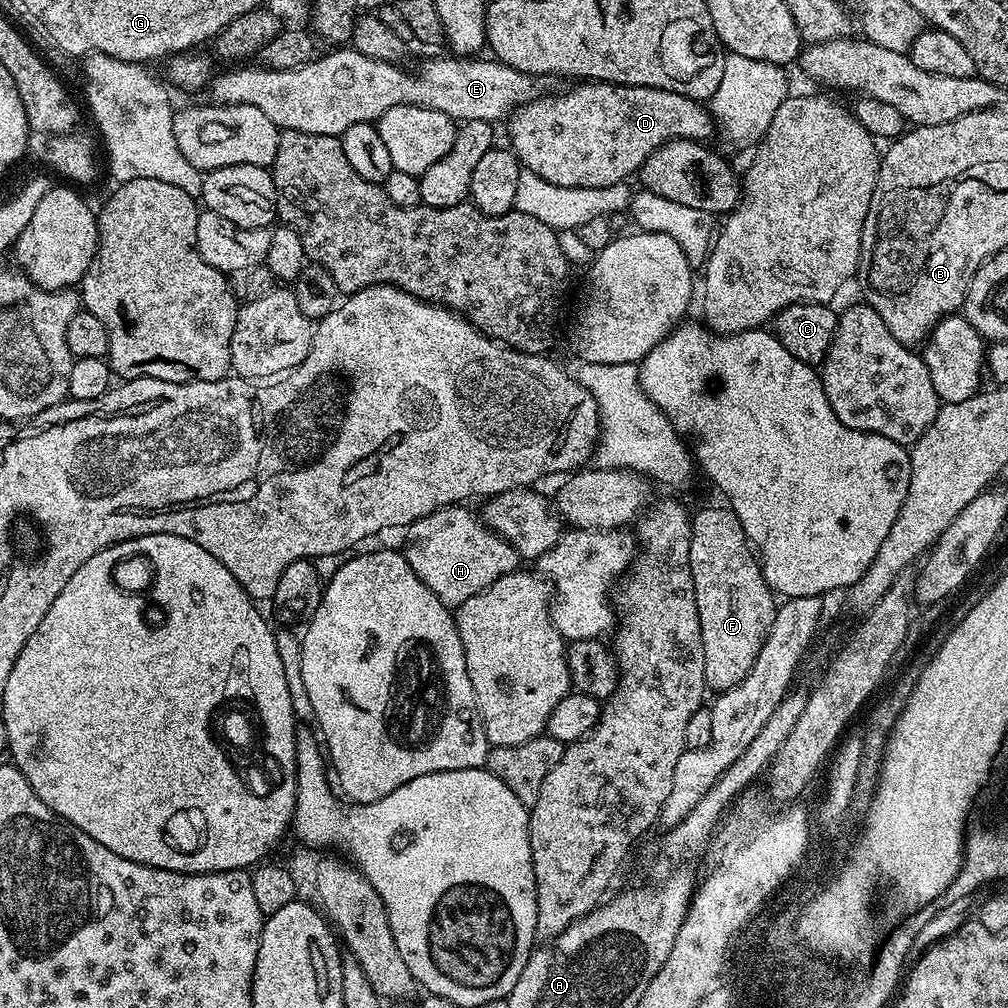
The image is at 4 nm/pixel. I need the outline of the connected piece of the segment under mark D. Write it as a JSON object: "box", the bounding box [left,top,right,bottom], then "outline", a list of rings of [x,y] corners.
{"box":[507,82,714,187],"outline":[[[580,82],[575,85],[577,88],[569,90],[565,96],[547,96],[541,94],[535,100],[531,100],[516,109],[511,116],[507,117],[508,136],[512,139],[510,143],[511,151],[516,153],[516,159],[520,161],[525,169],[532,171],[546,182],[554,183],[556,186],[564,187],[610,187],[615,183],[622,183],[629,179],[628,176],[635,177],[639,173],[640,167],[654,154],[658,146],[662,146],[671,140],[699,140],[707,141],[708,135],[713,135],[714,121],[712,113],[699,100],[691,100],[682,94],[674,94],[670,90],[658,90],[657,88],[647,88],[646,86],[630,86],[629,84],[601,84],[599,82]]]}

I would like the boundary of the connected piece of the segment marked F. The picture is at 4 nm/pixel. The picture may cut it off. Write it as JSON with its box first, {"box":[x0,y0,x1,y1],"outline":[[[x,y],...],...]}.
{"box":[690,507,778,693],"outline":[[[723,507],[724,508],[704,508],[701,512],[693,511],[690,516],[692,521],[692,529],[690,530],[690,574],[692,575],[692,581],[694,582],[694,598],[698,602],[698,622],[702,626],[704,682],[709,689],[716,688],[715,691],[717,693],[724,692],[727,688],[732,688],[738,682],[742,682],[742,678],[746,678],[752,672],[754,658],[758,658],[758,650],[762,650],[762,646],[766,642],[766,634],[774,622],[776,609],[778,607],[777,597],[764,580],[763,567],[759,559],[754,555],[754,549],[748,542],[748,535],[742,530],[742,522],[738,522],[738,518],[733,514],[731,507]]]}

